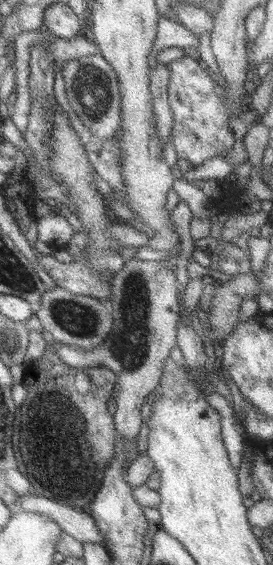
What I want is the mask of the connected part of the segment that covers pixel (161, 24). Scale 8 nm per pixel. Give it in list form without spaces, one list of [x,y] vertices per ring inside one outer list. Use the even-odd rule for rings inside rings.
[[[159,16],[155,38],[152,45],[149,61],[151,65],[155,63],[154,57],[159,50],[170,47],[187,49],[189,47],[198,47],[198,37],[186,31],[177,21],[168,21],[168,19]]]

